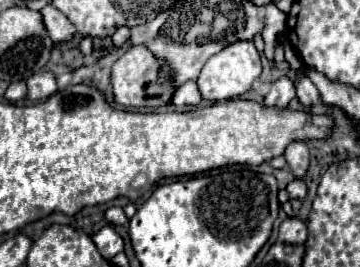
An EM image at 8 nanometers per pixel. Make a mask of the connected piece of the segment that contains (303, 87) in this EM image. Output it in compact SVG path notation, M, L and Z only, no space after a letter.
M307 76L297 78L297 98L307 108L319 102L319 90L315 90L315 84Z

